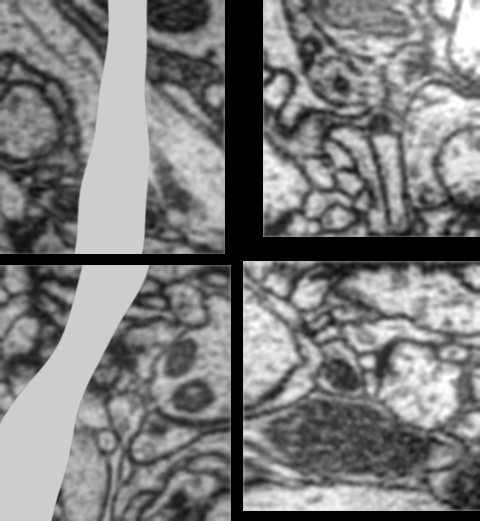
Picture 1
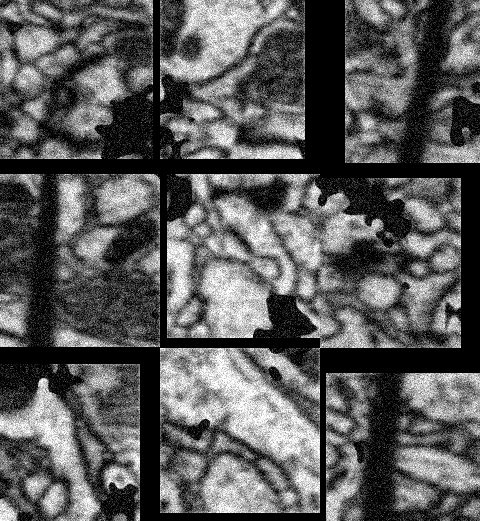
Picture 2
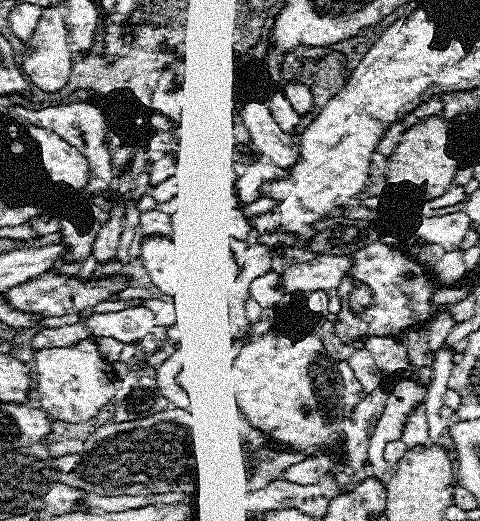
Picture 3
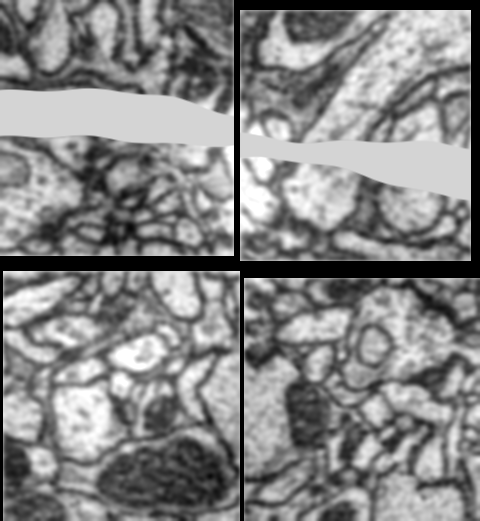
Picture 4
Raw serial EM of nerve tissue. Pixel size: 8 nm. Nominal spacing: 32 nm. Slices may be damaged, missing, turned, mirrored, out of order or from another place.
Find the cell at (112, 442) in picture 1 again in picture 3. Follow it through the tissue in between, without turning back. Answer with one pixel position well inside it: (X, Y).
(393, 452)

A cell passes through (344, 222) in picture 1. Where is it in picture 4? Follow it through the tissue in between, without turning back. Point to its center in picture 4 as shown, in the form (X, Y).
(186, 232)

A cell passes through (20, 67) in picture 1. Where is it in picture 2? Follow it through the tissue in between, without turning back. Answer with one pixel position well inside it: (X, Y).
(223, 444)

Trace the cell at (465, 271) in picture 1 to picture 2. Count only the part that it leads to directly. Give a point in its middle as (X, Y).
(450, 472)

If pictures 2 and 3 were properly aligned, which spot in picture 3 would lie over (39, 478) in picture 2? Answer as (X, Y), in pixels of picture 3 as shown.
(294, 85)

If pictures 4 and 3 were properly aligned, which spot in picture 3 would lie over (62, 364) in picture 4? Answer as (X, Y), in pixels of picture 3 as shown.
(46, 329)

